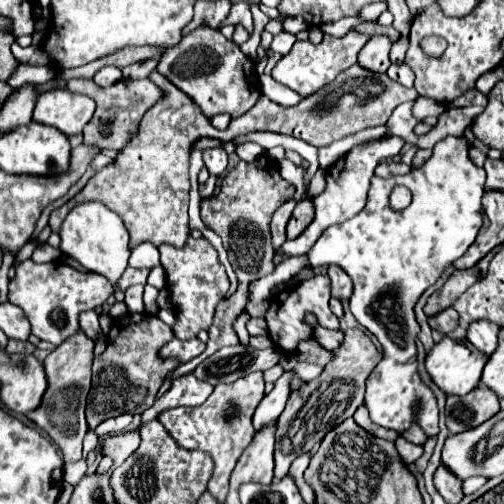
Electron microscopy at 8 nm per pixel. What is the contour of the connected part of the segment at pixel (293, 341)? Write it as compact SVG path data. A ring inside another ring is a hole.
M315 274L313 278L305 280L303 284L275 294L271 300L271 306L267 310L267 316L265 316L269 336L275 342L275 346L279 346L285 354L295 354L299 342L313 338L315 326L305 322L305 314L309 314L309 312L317 316L317 326L323 326L327 330L339 330L339 318L329 310L329 298L331 298L329 276L323 276L323 274Z

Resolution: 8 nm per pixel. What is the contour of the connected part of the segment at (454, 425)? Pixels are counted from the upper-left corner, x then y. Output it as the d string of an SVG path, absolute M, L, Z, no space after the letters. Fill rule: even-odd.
M485 384L469 392L469 396L449 396L447 398L447 428L451 434L465 432L473 426L483 424L499 412L499 398Z

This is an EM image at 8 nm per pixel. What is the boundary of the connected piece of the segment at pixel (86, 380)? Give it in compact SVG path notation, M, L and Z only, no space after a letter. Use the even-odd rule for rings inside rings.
M79 328L77 334L69 336L65 344L59 344L45 358L43 364L45 364L49 386L47 386L41 406L27 414L63 450L65 462L81 460L81 442L83 442L83 436L87 434L85 402L87 402L87 394L91 388L91 362L93 362L93 340L87 338L85 332Z

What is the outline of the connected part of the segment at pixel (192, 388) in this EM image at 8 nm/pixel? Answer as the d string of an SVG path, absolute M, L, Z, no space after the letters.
M185 374L177 380L173 380L171 388L155 400L155 404L143 414L143 420L145 422L151 422L155 420L161 412L169 410L169 408L175 408L175 406L199 406L207 400L207 396L213 392L213 386L207 384L207 382L201 382L197 380L193 374Z

